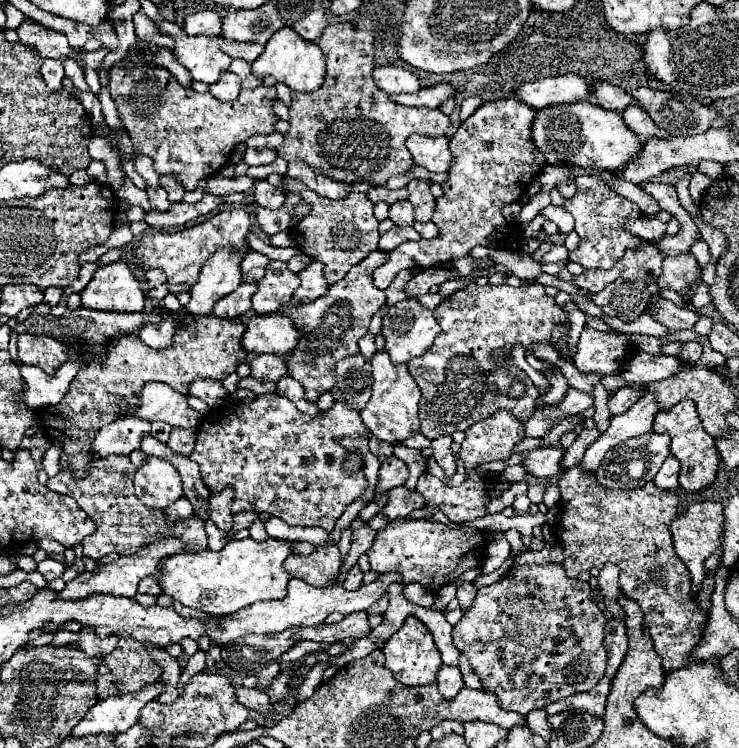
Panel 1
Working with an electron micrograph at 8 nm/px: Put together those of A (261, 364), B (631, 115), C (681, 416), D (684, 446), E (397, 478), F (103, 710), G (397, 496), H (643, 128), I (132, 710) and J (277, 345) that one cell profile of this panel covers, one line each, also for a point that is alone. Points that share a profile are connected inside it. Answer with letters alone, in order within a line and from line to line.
A
B H
C D
E
F I
G
J

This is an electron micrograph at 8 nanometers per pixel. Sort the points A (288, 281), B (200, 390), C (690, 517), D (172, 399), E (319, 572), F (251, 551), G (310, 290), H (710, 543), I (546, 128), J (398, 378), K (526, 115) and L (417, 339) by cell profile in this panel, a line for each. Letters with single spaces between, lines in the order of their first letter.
A
B
C H
D
E
F
G
I
J
K
L

